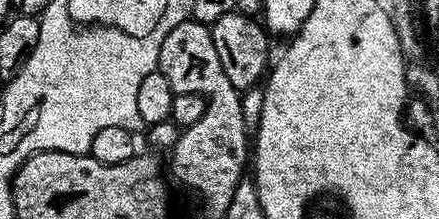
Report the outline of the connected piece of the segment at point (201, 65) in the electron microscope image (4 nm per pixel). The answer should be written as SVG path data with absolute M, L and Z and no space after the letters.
M191 18L184 20L162 41L158 54L158 70L170 82L173 92L182 94L198 94L206 103L202 118L194 122L191 131L204 136L233 136L240 140L246 136L244 119L242 118L241 93L226 78L222 70L222 61L218 59L218 50L214 46L214 38L209 25L199 24Z

